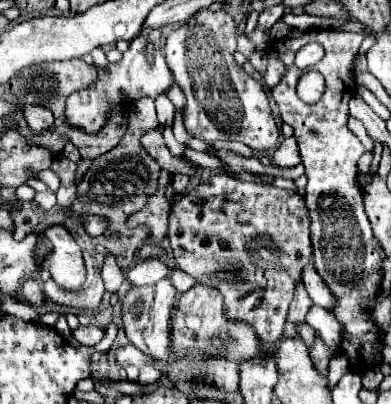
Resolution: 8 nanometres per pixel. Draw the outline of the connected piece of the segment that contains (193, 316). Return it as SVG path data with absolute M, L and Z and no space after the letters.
M193 286L191 290L187 290L181 296L181 304L179 304L177 316L173 320L171 340L173 340L173 346L179 354L187 354L187 350L203 352L207 356L219 354L219 358L233 360L235 364L241 364L243 360L255 360L255 362L261 360L259 352L255 354L257 338L255 338L253 330L249 330L249 326L245 326L245 324L233 324L231 326L223 316L221 294L215 292L213 288L207 288L207 286Z

